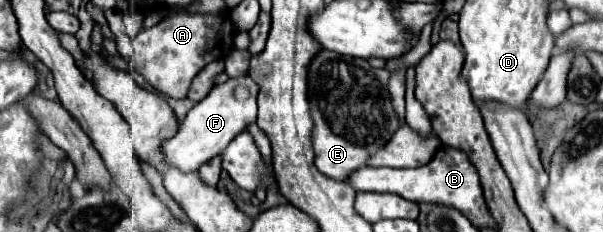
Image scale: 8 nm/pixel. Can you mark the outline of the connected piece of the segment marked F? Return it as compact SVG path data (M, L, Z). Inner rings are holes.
M243 75L239 79L229 79L223 85L215 85L209 91L209 95L203 101L199 101L187 113L187 117L179 123L177 133L171 139L165 139L161 143L163 159L167 159L167 163L177 167L179 171L187 173L187 171L197 171L203 163L217 157L233 137L237 137L241 131L245 131L245 127L249 123L253 123L257 119L257 91L259 91L259 87L247 75ZM239 87L245 87L249 91L247 99L239 99L235 95L235 89L239 89Z

